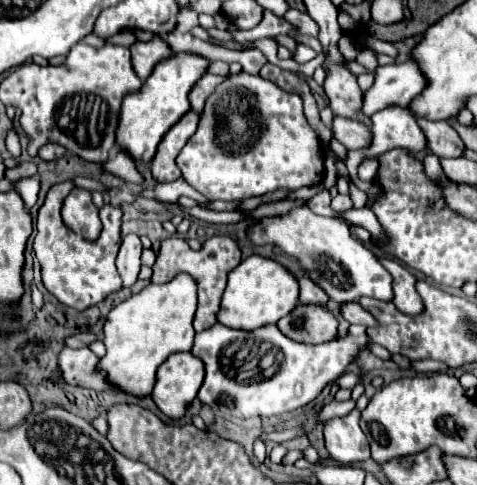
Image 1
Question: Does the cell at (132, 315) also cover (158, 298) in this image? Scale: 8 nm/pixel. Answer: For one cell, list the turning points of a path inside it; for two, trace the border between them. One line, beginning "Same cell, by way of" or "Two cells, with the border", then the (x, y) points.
Same cell, by way of (145, 306)

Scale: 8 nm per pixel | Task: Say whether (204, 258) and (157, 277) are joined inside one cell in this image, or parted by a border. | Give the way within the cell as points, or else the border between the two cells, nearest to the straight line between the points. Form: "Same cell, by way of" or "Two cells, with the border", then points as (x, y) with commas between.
Same cell, by way of (180, 266)

